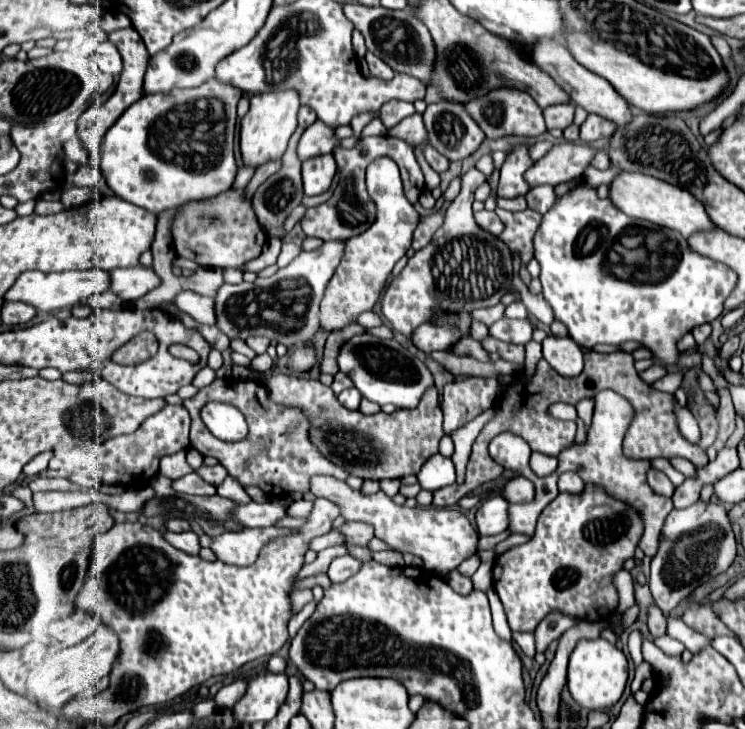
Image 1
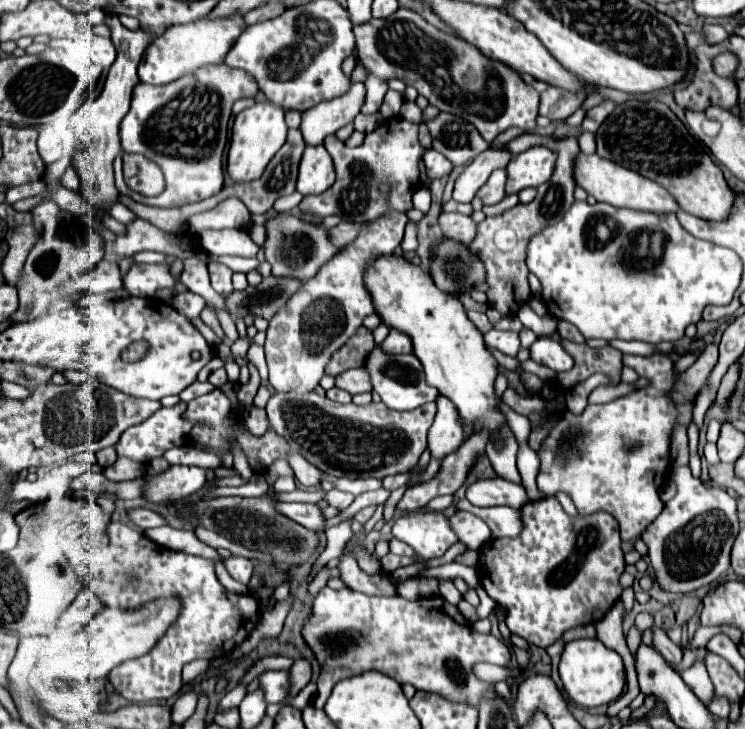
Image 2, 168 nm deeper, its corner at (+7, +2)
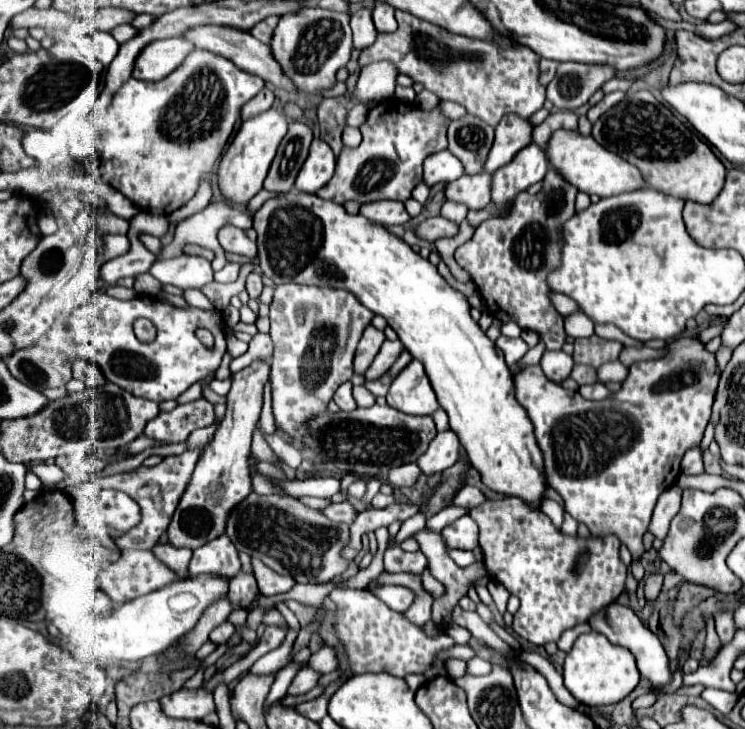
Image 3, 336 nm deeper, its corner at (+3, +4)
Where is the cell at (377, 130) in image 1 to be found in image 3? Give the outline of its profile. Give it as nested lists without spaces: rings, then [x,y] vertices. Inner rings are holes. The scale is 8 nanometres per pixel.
[[[345,126],[345,130],[343,130],[343,146],[355,148],[359,144],[361,144],[361,132],[359,132],[359,128]]]

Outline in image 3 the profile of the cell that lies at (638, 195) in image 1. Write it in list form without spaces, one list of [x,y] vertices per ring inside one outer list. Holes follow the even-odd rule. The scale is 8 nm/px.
[[[555,130],[555,134],[551,134],[551,138],[547,140],[545,154],[547,154],[549,166],[555,168],[579,192],[585,192],[585,194],[597,194],[597,196],[605,198],[605,196],[615,196],[621,192],[639,190],[645,186],[643,176],[639,174],[639,170],[633,164],[619,158],[617,154],[611,154],[603,146],[599,146],[599,142],[595,142],[595,138],[583,136],[579,130],[575,130],[575,132]]]

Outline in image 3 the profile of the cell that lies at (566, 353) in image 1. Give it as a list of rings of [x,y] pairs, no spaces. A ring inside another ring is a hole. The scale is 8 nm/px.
[[[545,350],[541,358],[541,368],[549,380],[561,384],[565,378],[569,378],[573,370],[573,358],[563,350]]]

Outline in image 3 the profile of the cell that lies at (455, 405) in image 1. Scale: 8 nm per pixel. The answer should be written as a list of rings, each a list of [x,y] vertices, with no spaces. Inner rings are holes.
[[[439,432],[429,444],[427,452],[417,460],[417,466],[425,476],[439,474],[459,460],[459,448],[461,444],[455,432]]]

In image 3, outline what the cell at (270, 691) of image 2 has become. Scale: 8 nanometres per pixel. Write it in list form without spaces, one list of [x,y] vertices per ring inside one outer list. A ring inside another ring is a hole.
[[[311,666],[301,668],[301,670],[297,672],[297,676],[293,678],[291,686],[289,686],[289,694],[291,694],[291,696],[297,696],[297,694],[309,692],[311,688],[315,688],[315,686],[319,684],[319,678],[321,678],[319,672],[311,670]]]

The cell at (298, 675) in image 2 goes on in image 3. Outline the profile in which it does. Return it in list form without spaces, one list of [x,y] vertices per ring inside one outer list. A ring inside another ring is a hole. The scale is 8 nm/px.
[[[323,646],[319,652],[315,652],[309,660],[311,668],[315,668],[317,672],[321,674],[327,674],[327,672],[333,672],[337,668],[337,654],[335,654],[335,648],[333,646]]]

